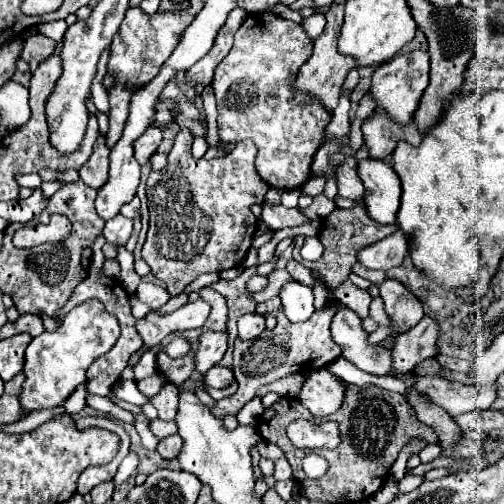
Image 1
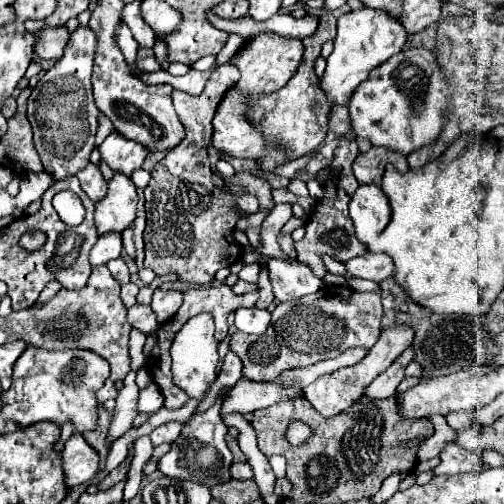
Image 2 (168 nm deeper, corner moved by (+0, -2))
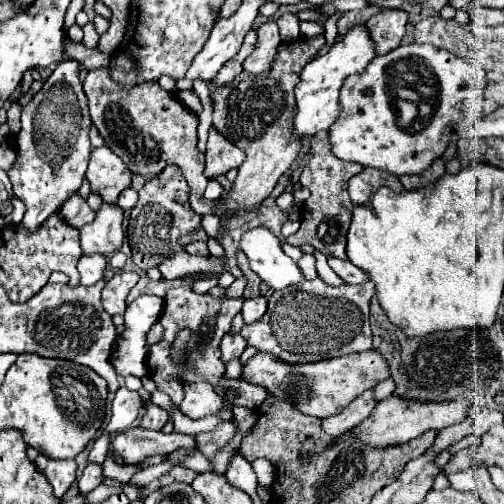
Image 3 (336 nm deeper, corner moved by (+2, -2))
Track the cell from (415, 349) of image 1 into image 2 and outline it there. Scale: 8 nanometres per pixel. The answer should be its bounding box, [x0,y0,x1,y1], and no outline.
[365,346,415,398]

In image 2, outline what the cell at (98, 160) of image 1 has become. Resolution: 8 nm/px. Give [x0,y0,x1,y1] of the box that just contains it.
[77,162,107,202]

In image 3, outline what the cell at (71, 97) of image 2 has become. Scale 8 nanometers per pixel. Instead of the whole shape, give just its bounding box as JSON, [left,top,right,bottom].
[7,62,91,232]

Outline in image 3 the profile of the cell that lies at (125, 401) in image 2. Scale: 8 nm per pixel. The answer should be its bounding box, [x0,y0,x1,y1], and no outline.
[77,464,101,494]

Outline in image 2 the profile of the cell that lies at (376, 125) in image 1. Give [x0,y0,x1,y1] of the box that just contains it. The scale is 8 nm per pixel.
[353,146,407,184]

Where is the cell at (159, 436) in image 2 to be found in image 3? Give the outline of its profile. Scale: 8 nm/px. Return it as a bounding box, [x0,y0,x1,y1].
[139,402,169,430]

